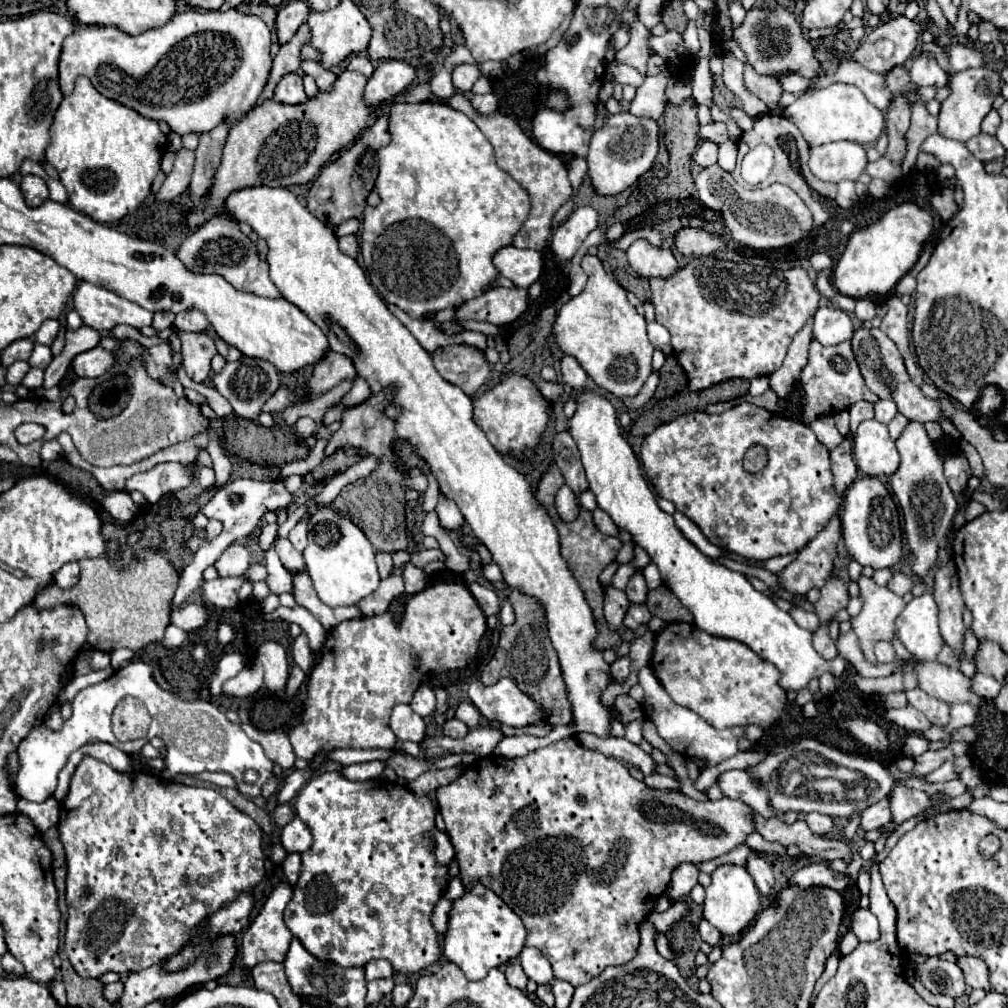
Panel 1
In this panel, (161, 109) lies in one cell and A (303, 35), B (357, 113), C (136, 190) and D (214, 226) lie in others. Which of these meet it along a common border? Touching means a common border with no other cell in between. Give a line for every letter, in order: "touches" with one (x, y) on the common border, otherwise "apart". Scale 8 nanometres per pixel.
A: touches (267, 79)
B: touches (243, 115)
C: touches (109, 99)
D: apart

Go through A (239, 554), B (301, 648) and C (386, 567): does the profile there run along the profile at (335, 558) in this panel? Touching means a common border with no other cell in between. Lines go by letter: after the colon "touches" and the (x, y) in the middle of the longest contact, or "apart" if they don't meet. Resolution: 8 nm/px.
A: apart
B: apart
C: touches (377, 567)

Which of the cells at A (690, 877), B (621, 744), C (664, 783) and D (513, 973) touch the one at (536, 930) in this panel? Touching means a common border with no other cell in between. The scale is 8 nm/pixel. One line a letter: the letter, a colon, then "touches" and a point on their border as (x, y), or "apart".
A: touches (673, 873)
B: touches (599, 752)
C: touches (660, 789)
D: apart

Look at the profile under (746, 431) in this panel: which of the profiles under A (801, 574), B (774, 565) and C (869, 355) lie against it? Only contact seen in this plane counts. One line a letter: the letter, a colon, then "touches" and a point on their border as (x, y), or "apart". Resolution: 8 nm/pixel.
A: touches (818, 533)
B: touches (776, 556)
C: apart

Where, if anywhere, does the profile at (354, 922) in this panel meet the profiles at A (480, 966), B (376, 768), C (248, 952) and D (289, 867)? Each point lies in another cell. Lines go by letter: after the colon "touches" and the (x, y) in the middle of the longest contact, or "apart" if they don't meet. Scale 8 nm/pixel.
A: touches (441, 947)
B: touches (357, 780)
C: touches (283, 915)
D: touches (299, 871)

